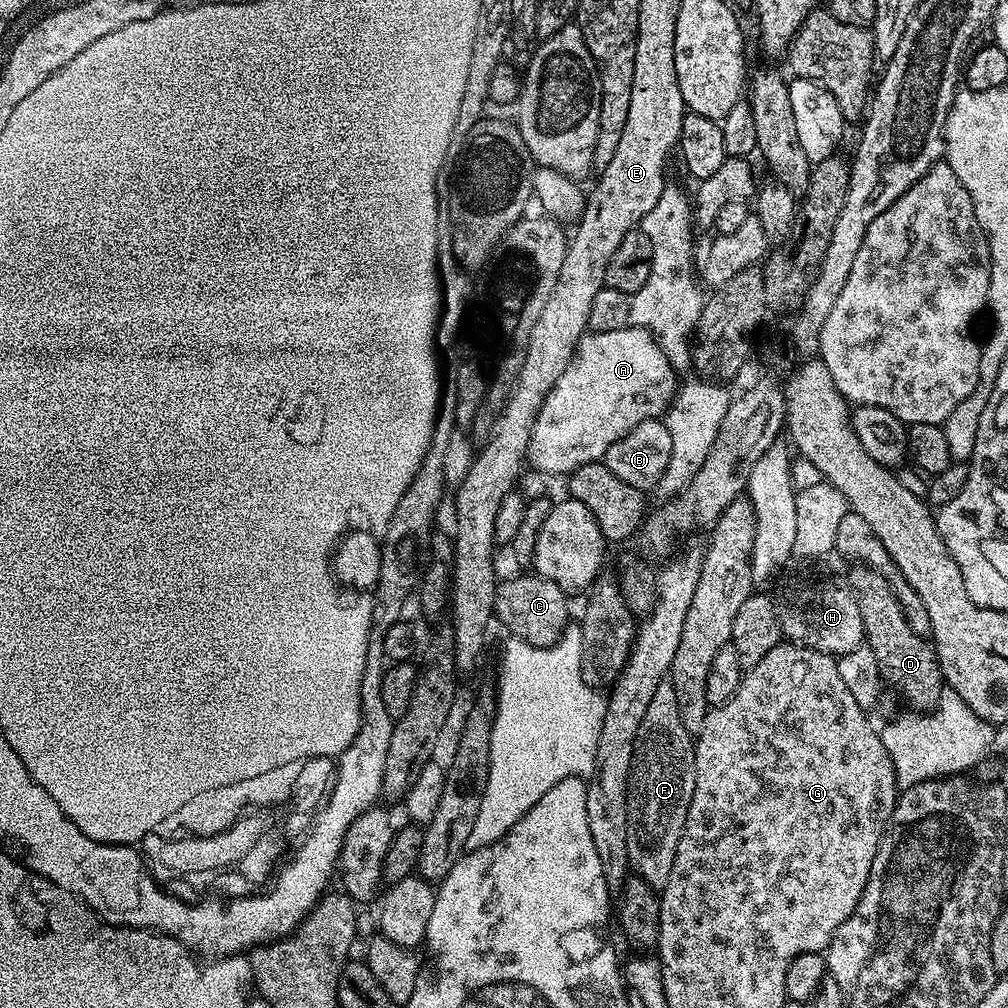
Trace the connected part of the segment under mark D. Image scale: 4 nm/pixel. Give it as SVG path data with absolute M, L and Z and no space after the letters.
M852 566L848 572L847 587L851 588L862 614L866 646L878 658L881 677L896 687L896 692L912 710L931 710L940 700L942 677L936 661L935 647L925 637L914 634L898 602L898 598L881 576L867 566Z

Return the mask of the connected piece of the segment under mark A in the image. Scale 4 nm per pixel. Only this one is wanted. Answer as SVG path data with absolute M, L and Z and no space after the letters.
M629 326L622 330L585 332L566 370L562 370L562 378L554 382L550 394L546 394L542 410L538 410L534 430L530 434L527 463L531 467L533 464L540 472L563 477L576 468L603 461L610 446L630 434L634 426L647 420L661 419L673 407L678 396L676 376L677 369L673 368L646 328Z

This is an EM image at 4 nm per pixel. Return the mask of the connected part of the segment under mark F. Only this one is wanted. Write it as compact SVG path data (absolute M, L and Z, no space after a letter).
M671 679L658 682L654 698L650 698L650 707L634 742L634 754L628 779L628 797L626 798L626 850L628 866L635 875L642 877L650 887L661 889L670 878L670 866L674 866L674 854L678 854L678 842L686 826L686 814L690 810L690 798L694 798L696 785L696 745L693 733L686 730L678 714L678 698L674 698L674 686Z

